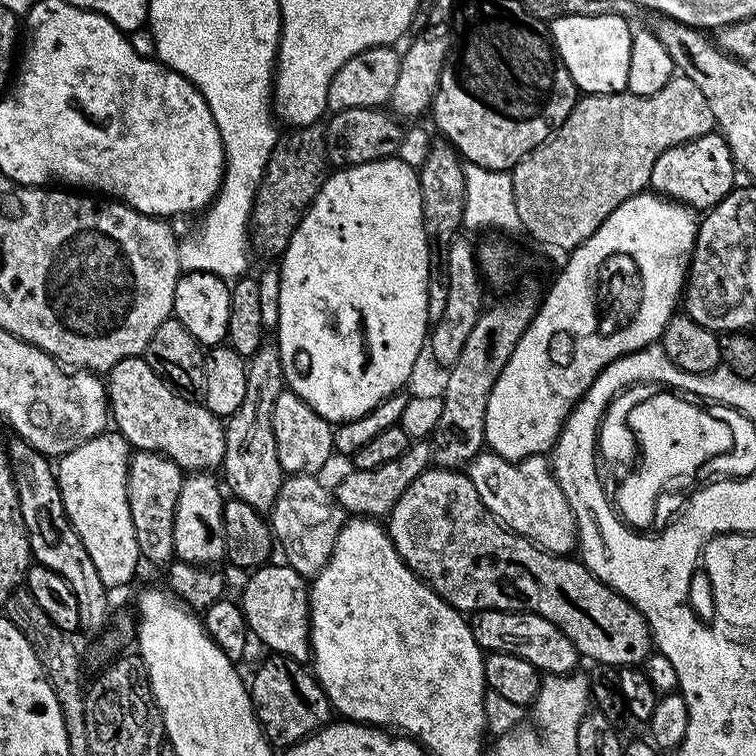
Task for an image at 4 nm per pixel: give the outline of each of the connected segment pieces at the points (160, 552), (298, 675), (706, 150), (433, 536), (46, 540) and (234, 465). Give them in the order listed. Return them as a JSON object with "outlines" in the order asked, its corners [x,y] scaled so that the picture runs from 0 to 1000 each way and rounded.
{"outlines":[[[[208,598],[173,599],[169,610],[169,657],[172,685],[177,685],[177,712],[183,712],[183,728],[192,742],[221,749],[229,745],[230,675],[235,675],[235,653],[241,653],[246,626],[225,606]]],[[[364,865],[351,869],[333,899],[331,894],[333,934],[356,984],[374,992],[422,968],[440,951],[442,938],[417,893],[398,874]]],[[[943,172],[929,183],[886,193],[886,198],[870,204],[865,225],[860,225],[860,249],[864,255],[892,265],[896,270],[905,270],[917,278],[935,278],[955,267],[955,262],[964,259],[975,247],[974,233],[974,212],[960,183]]],[[[575,616],[562,619],[560,624],[553,627],[553,632],[548,632],[548,638],[542,638],[542,643],[537,643],[532,659],[526,659],[521,675],[511,685],[511,702],[521,717],[526,733],[537,743],[537,749],[542,749],[546,759],[554,762],[562,772],[569,774],[595,803],[604,804],[608,810],[628,812],[644,804],[657,804],[665,810],[705,810],[728,823],[733,823],[733,828],[738,828],[738,833],[743,833],[743,839],[749,839],[749,844],[754,844],[754,849],[759,849],[759,854],[769,869],[778,872],[779,868],[780,872],[790,873],[790,880],[794,881],[847,881],[853,877],[851,873],[857,866],[864,866],[862,836],[857,832],[854,817],[833,795],[823,791],[823,786],[817,786],[807,775],[802,775],[766,739],[758,738],[755,734],[733,735],[730,731],[721,730],[720,726],[709,724],[709,721],[701,718],[696,712],[690,712],[683,704],[677,704],[673,698],[667,697],[647,677],[644,669],[638,664],[638,659],[632,659],[632,648],[627,648],[627,638],[612,623]]],[[[16,579],[8,587],[11,615],[16,618],[19,643],[24,648],[24,669],[29,675],[29,690],[34,696],[34,706],[40,717],[42,741],[46,745],[71,754],[98,780],[98,792],[103,795],[104,835],[136,837],[146,825],[143,815],[143,788],[146,779],[130,765],[119,733],[114,733],[114,722],[108,722],[108,712],[98,701],[93,685],[87,680],[87,669],[82,669],[82,653],[77,648],[77,638],[65,604],[45,595],[25,579]]],[[[351,452],[327,478],[325,526],[296,561],[299,601],[294,615],[295,639],[311,660],[336,669],[345,680],[358,679],[374,642],[378,626],[368,611],[368,590],[362,590],[362,532],[378,516],[370,460],[364,452]]]]}

